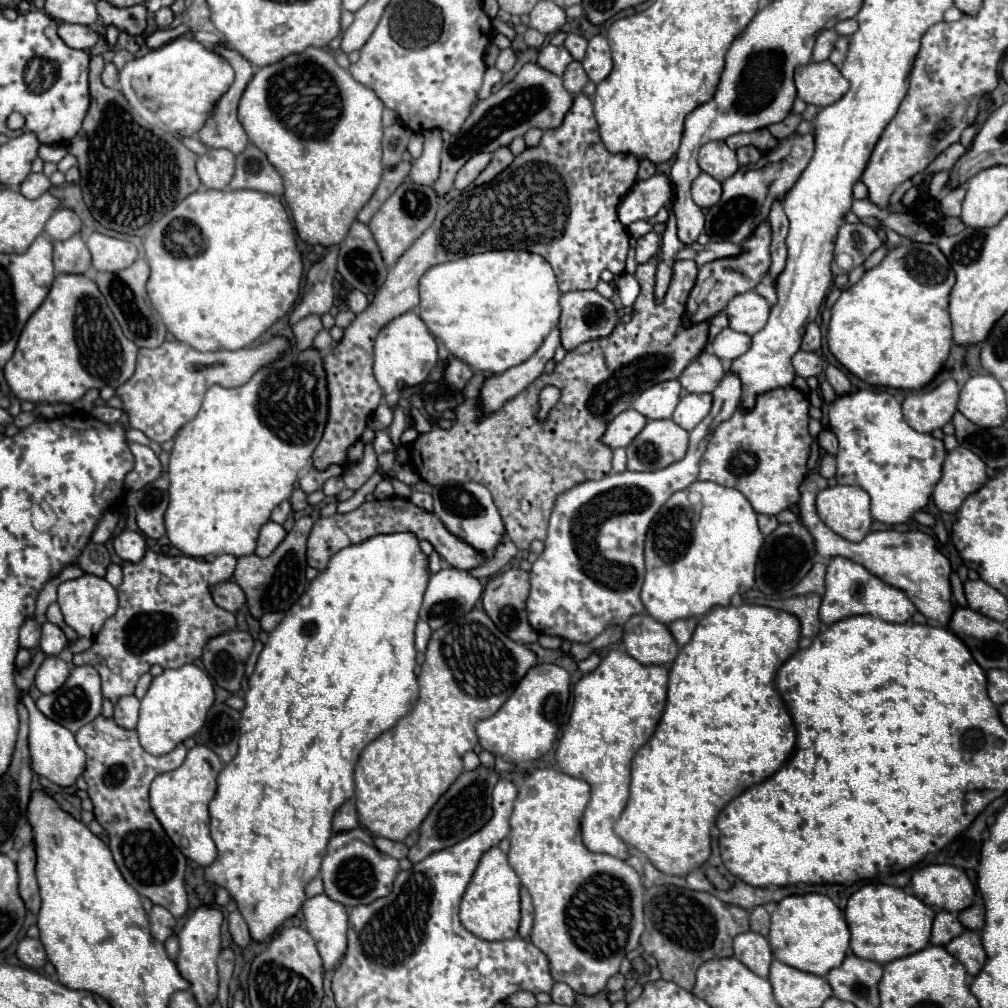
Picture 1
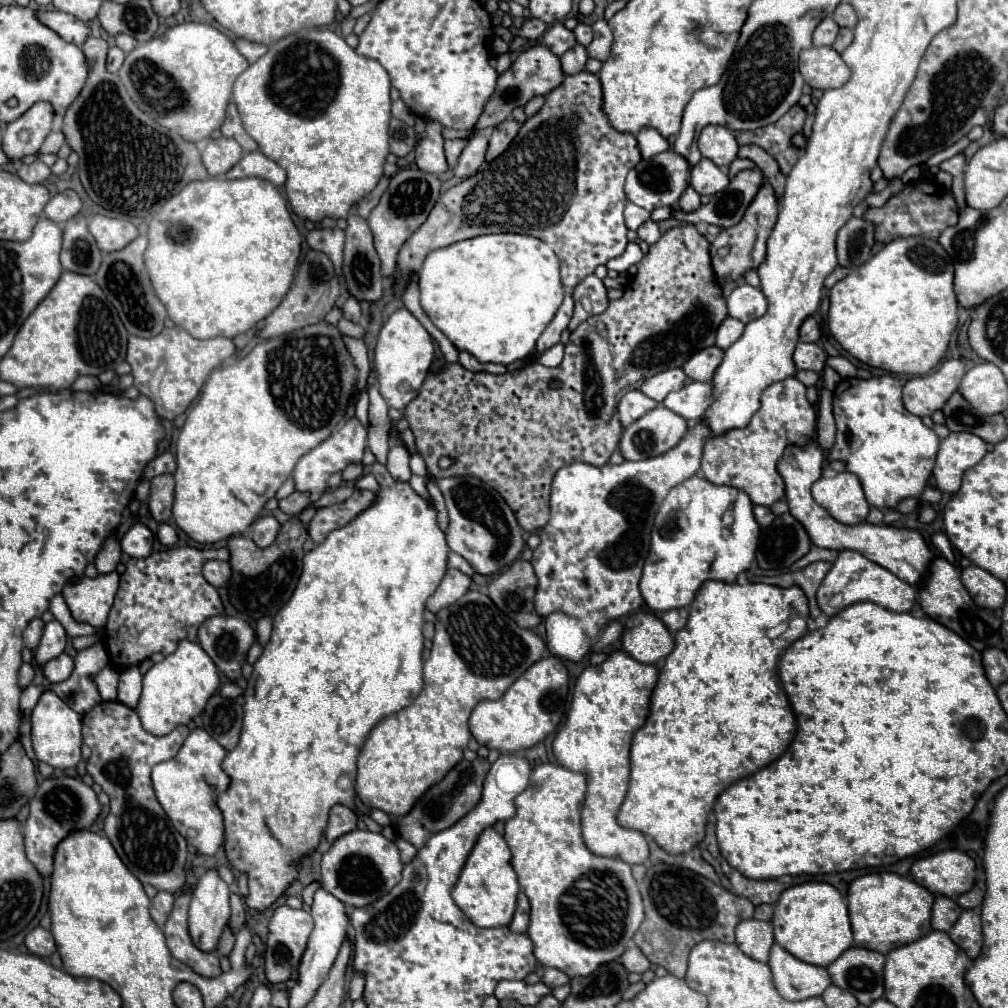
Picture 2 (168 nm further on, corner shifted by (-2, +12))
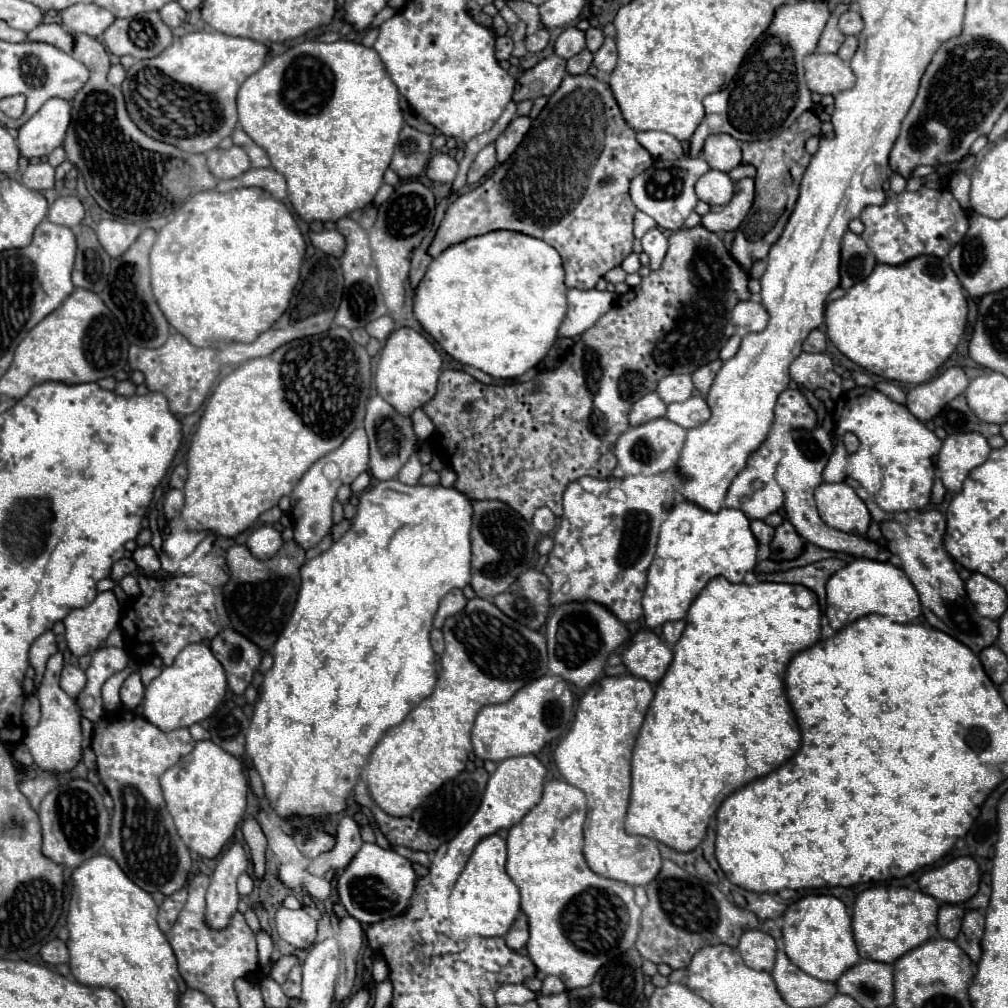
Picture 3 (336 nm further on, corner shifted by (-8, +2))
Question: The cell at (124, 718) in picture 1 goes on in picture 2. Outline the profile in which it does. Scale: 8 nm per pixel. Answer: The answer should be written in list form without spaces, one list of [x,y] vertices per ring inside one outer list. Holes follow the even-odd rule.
[[[125,668],[121,670],[121,678],[119,678],[119,696],[117,700],[121,704],[127,704],[129,708],[135,708],[141,696],[141,672],[139,668]]]

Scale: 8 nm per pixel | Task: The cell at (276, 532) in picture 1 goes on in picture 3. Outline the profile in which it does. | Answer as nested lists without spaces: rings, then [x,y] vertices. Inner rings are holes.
[[[261,526],[247,538],[251,554],[261,560],[269,560],[281,548],[281,544],[283,544],[281,532],[277,532],[273,526]]]

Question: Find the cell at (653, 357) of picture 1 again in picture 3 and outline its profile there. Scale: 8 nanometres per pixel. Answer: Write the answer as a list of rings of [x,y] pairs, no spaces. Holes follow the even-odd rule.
[[[695,226],[695,228],[681,228],[677,232],[673,232],[669,236],[669,252],[661,264],[659,270],[653,270],[649,276],[645,276],[641,280],[639,286],[631,288],[627,294],[623,294],[617,304],[605,314],[601,316],[595,326],[591,326],[589,330],[585,330],[581,334],[581,340],[569,350],[569,354],[565,356],[565,360],[561,362],[559,368],[553,370],[543,370],[539,372],[533,380],[529,382],[521,382],[521,384],[511,384],[511,386],[491,386],[491,384],[481,384],[479,380],[475,380],[473,376],[469,376],[463,370],[445,370],[439,376],[439,384],[437,384],[437,394],[423,406],[425,414],[433,420],[435,424],[435,442],[443,448],[449,448],[449,466],[455,470],[457,480],[453,484],[455,490],[459,490],[461,494],[465,494],[469,500],[477,498],[477,500],[501,500],[505,504],[509,504],[513,510],[517,510],[527,522],[531,522],[533,512],[537,508],[547,506],[557,518],[561,516],[561,494],[565,490],[565,486],[581,476],[595,476],[595,478],[609,478],[617,466],[617,458],[615,458],[615,442],[617,438],[629,428],[629,420],[627,414],[633,406],[633,402],[637,402],[639,398],[643,398],[645,394],[653,392],[657,388],[657,382],[669,374],[693,374],[697,368],[713,362],[719,358],[719,350],[721,346],[731,338],[731,334],[735,334],[735,326],[731,322],[731,310],[737,302],[741,300],[749,300],[751,294],[747,290],[747,272],[743,272],[737,262],[733,262],[733,258],[729,258],[729,250],[723,246],[721,238],[709,230],[705,230],[703,226]]]

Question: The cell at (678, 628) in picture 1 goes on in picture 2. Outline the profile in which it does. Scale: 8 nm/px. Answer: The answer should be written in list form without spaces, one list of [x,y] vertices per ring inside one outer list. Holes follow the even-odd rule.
[[[677,608],[677,610],[667,610],[667,612],[663,612],[661,614],[661,620],[663,620],[663,624],[667,626],[667,630],[669,632],[677,632],[677,630],[681,630],[685,624],[687,624],[687,618],[689,618],[689,612],[687,612],[687,608]]]

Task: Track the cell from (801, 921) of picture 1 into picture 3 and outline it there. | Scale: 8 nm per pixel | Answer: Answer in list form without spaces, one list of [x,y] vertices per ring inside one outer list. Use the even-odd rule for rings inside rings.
[[[805,896],[783,914],[783,950],[789,960],[803,972],[817,980],[835,982],[849,966],[859,962],[859,954],[853,942],[851,918],[845,904],[835,896]]]

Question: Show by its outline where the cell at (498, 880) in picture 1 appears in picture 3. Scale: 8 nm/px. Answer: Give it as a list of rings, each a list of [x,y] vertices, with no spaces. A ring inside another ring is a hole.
[[[497,834],[483,838],[451,892],[451,920],[461,930],[475,936],[505,936],[519,914],[519,888],[505,872],[507,848]]]

